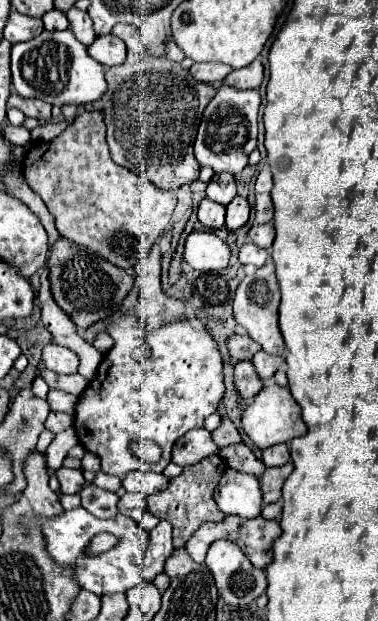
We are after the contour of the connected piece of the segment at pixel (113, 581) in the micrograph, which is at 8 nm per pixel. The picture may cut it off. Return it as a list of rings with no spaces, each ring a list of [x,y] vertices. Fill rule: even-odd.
[[[83,506],[73,508],[73,510],[63,510],[61,514],[47,518],[47,516],[37,516],[37,524],[45,536],[45,546],[49,556],[53,558],[55,564],[69,568],[73,572],[73,580],[87,592],[93,592],[97,596],[103,594],[111,594],[111,592],[127,592],[131,586],[141,584],[141,576],[139,576],[139,554],[145,554],[147,544],[149,544],[149,532],[145,532],[137,522],[133,522],[131,518],[117,514],[115,518],[103,520],[93,516],[91,512],[87,512]],[[101,532],[109,532],[117,538],[117,544],[107,550],[107,552],[99,552],[99,554],[89,554],[89,542],[95,534]]]

